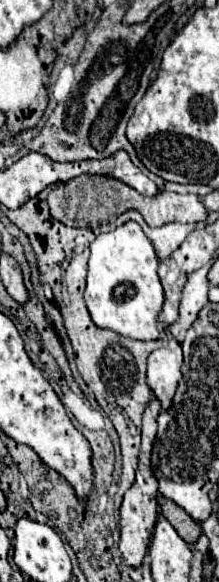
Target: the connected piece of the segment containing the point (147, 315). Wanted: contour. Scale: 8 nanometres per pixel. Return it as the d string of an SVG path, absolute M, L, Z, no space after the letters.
M130 220L108 234L100 234L90 244L90 252L92 256L88 262L86 306L94 324L120 332L126 338L156 340L156 322L164 302L164 290L156 274L156 252L142 228Z

